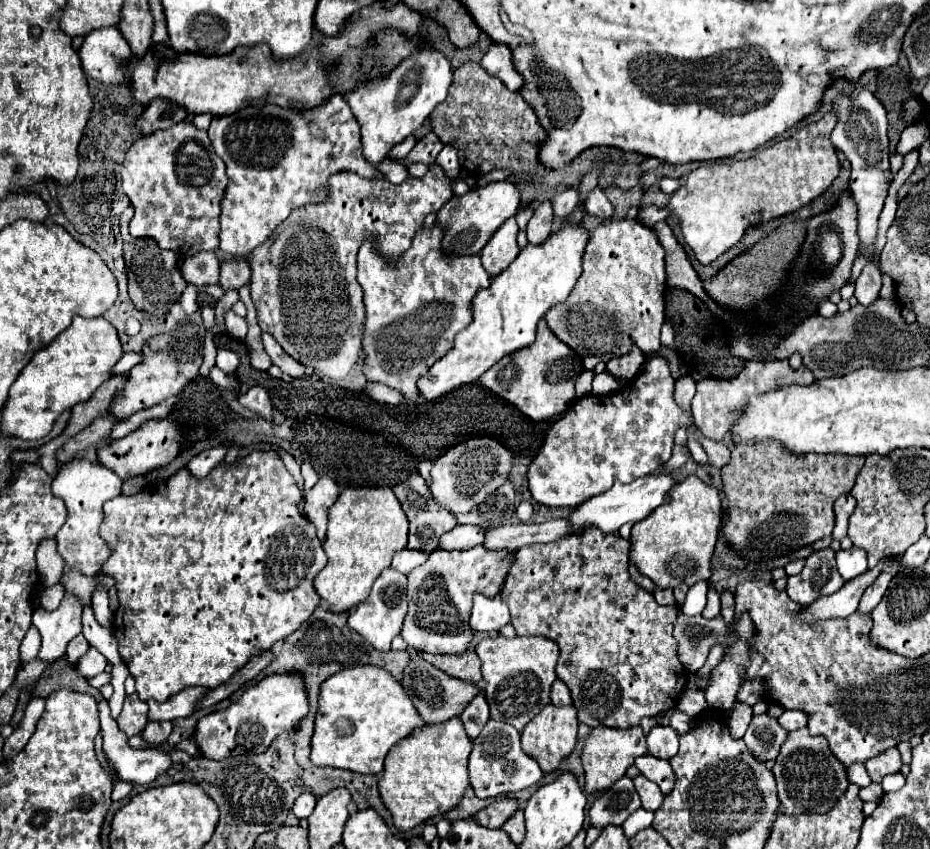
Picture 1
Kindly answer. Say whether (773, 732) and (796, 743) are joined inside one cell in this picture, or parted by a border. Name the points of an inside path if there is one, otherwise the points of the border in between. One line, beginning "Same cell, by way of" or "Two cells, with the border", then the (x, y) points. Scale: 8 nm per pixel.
Two cells, with the border (771, 764), (774, 763), (774, 761), (777, 759), (781, 746), (785, 743), (787, 736), (789, 736), (789, 732)

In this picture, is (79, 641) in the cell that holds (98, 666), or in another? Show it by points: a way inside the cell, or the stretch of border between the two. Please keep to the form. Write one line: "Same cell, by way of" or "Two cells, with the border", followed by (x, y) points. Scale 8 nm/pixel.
Two cells, with the border (75, 666), (77, 665), (77, 662), (88, 653), (90, 646)

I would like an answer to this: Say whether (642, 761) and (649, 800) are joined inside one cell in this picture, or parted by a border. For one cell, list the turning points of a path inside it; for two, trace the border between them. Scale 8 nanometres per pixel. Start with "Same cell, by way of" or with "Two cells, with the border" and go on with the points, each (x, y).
Two cells, with the border (641, 774), (657, 784), (665, 795)

